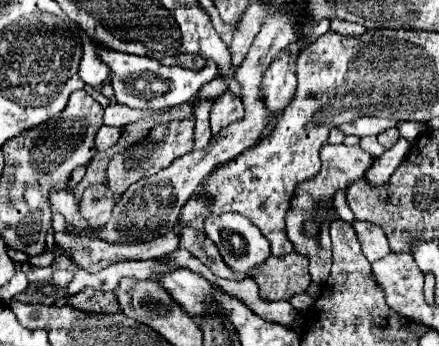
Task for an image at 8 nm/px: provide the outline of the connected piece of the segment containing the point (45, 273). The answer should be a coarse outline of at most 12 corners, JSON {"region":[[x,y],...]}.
{"region":[[22,265],[29,282],[50,280],[53,268]]}

